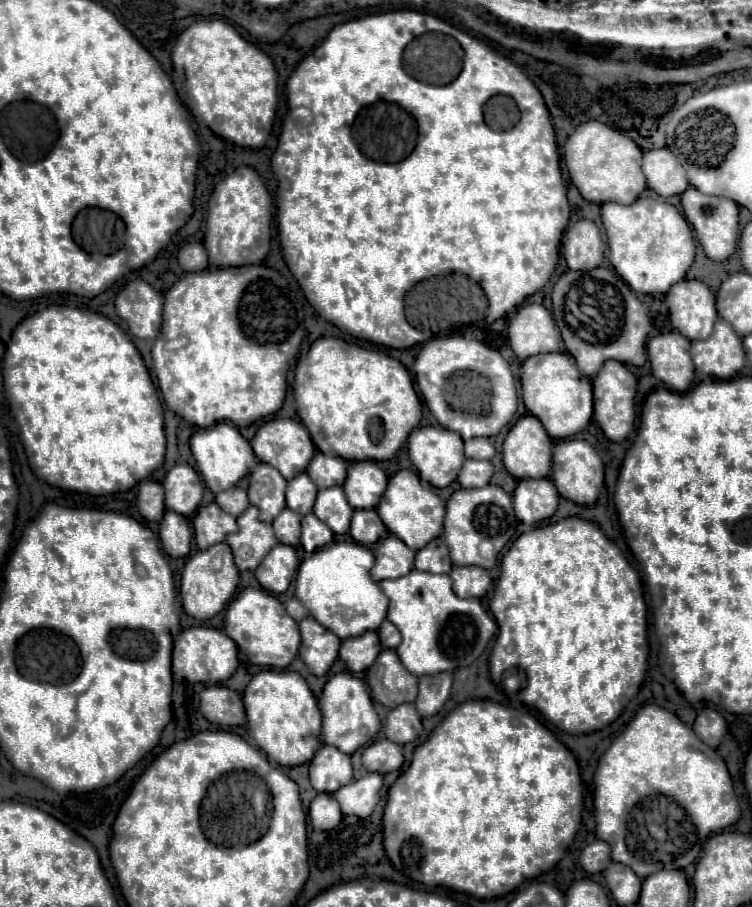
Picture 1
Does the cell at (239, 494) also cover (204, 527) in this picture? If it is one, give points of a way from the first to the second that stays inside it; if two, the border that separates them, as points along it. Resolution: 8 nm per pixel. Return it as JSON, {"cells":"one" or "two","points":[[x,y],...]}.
{"cells":"two","points":[[214,502],[217,503],[217,505],[220,505],[223,511],[226,511],[227,513],[229,513],[229,515],[233,515],[233,517],[236,518]]}

